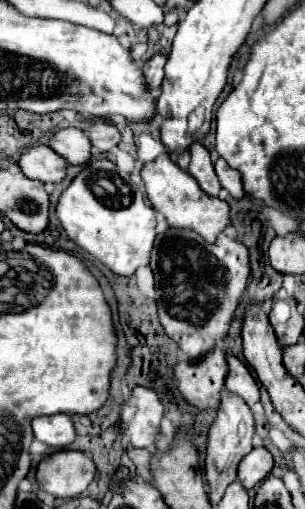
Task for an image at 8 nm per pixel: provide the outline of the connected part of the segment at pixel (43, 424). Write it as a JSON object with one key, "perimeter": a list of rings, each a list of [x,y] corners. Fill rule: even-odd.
{"perimeter":[[[68,414],[38,416],[32,420],[32,430],[34,430],[36,440],[54,448],[66,448],[76,438],[74,422]]]}

